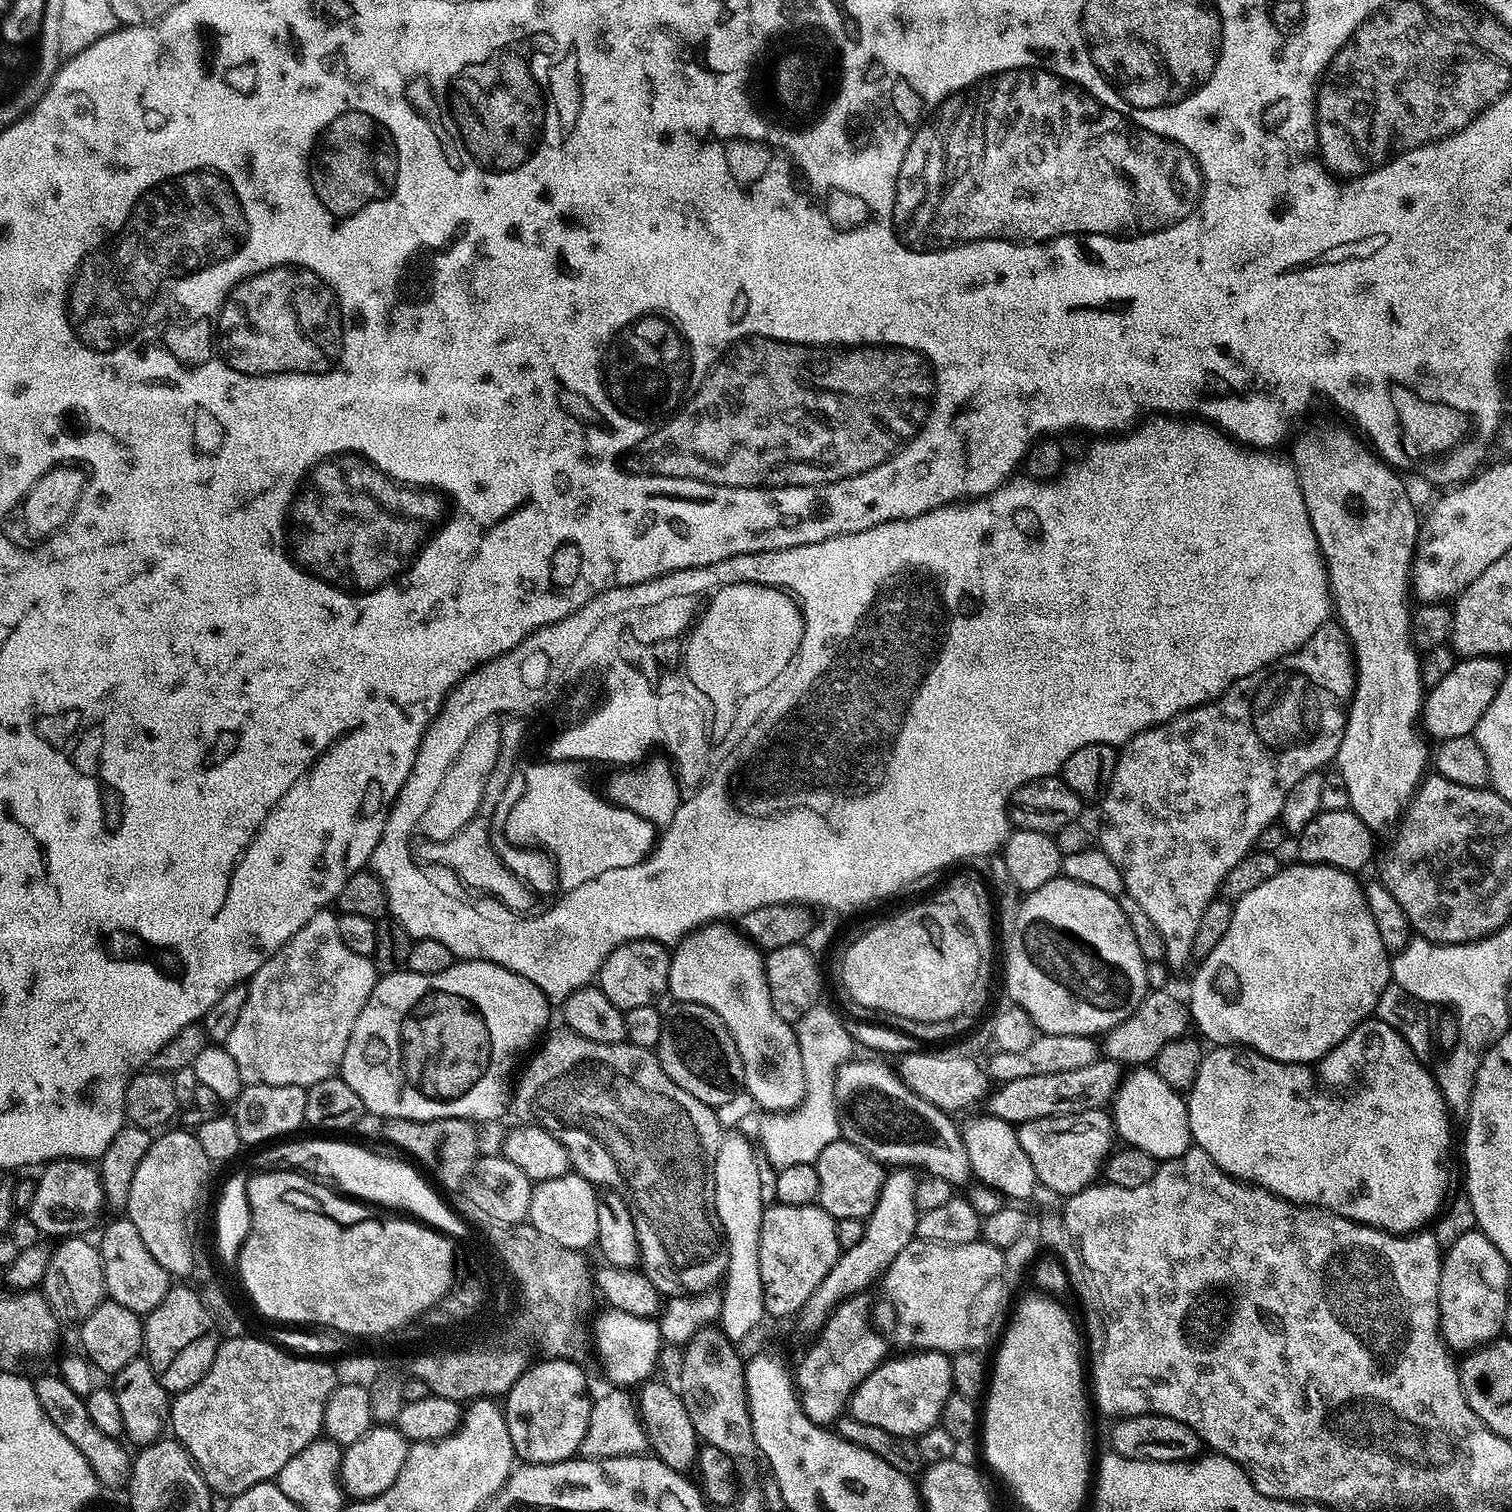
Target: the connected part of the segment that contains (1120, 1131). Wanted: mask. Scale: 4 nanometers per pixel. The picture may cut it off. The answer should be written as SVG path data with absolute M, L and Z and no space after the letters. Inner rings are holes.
M1136 1066L1119 1081L1110 1101L1110 1115L1114 1132L1129 1148L1146 1150L1157 1162L1173 1160L1186 1154L1194 1141L1190 1130L1188 1105L1185 1097L1171 1088L1152 1066Z

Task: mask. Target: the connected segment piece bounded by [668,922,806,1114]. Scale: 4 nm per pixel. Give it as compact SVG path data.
M724 922L706 924L675 945L671 953L668 992L673 1001L701 1004L714 1010L714 1014L726 1022L744 1063L744 1088L761 1109L769 1108L767 1111L772 1114L785 1114L799 1108L806 1093L806 1074L802 1068L796 1029L789 1021L778 1018L778 1010L774 1010L774 1002L770 1002L770 986L766 982L761 949L737 931L731 932L728 927Z

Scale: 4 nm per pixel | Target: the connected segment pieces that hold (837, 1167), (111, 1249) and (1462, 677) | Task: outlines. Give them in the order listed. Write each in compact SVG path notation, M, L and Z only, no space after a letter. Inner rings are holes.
M841 1138L830 1142L830 1146L818 1154L815 1166L818 1170L819 1207L825 1208L836 1221L842 1218L864 1220L872 1213L886 1175L885 1165L879 1160Z
M127 1218L112 1220L103 1225L104 1233L98 1239L102 1270L104 1271L104 1290L114 1302L126 1306L126 1310L134 1310L141 1314L152 1312L166 1298L170 1287L170 1277L162 1266L154 1259L154 1254L146 1250L146 1242L142 1242L142 1234L138 1234L138 1226Z
M1469 656L1457 662L1438 686L1427 689L1422 709L1423 729L1430 736L1436 736L1437 741L1473 735L1482 714L1486 714L1486 706L1494 702L1494 694L1502 686L1506 673L1504 663L1494 656Z

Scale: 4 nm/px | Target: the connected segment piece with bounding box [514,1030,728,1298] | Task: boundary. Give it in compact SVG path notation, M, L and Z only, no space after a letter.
M549 1031L543 1037L540 1053L525 1066L520 1081L515 1081L515 1119L537 1124L554 1134L566 1146L575 1175L624 1196L638 1234L643 1274L660 1294L668 1298L687 1297L716 1288L724 1279L728 1252L715 1210L715 1158L722 1139L715 1107L698 1102L694 1094L686 1094L662 1070L651 1048L627 1042L590 1042L590 1038L559 1031Z

